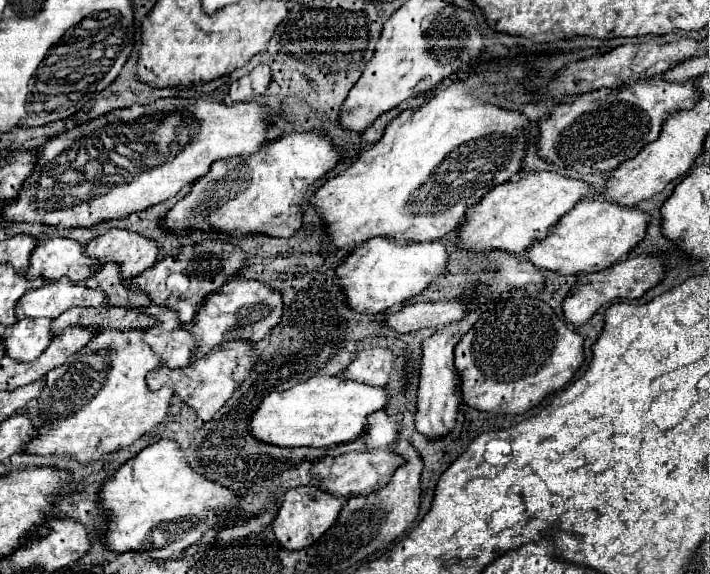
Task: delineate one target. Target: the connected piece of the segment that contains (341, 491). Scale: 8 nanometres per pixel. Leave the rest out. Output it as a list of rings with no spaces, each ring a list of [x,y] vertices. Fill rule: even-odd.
[[[360,450],[360,452],[346,452],[340,456],[324,456],[320,460],[314,462],[312,468],[312,476],[318,478],[320,486],[330,492],[330,494],[338,494],[340,498],[350,498],[350,496],[358,496],[358,494],[370,494],[378,488],[382,488],[384,484],[388,484],[388,480],[392,478],[394,470],[400,468],[406,460],[400,454],[394,454],[392,450]]]

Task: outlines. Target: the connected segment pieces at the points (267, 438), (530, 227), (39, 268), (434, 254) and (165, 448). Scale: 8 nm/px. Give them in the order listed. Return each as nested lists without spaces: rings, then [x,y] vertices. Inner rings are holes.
[[[312,376],[306,382],[298,382],[294,388],[284,392],[268,394],[256,414],[252,416],[250,430],[262,442],[278,446],[314,446],[326,448],[342,442],[356,440],[366,432],[368,416],[376,410],[386,408],[388,390],[386,386],[370,386],[364,382],[346,380],[340,376]]]
[[[530,172],[516,182],[500,184],[492,188],[480,202],[478,208],[466,212],[466,220],[460,226],[460,242],[466,250],[488,252],[488,250],[508,250],[522,254],[530,244],[544,240],[558,220],[570,212],[582,198],[590,194],[592,186],[584,180],[566,178],[558,172]]]
[[[54,236],[38,242],[26,276],[42,276],[46,280],[68,276],[74,282],[84,282],[98,268],[98,260],[90,258],[78,240]]]
[[[378,236],[362,242],[358,248],[354,248],[348,258],[338,266],[338,282],[342,288],[348,292],[348,300],[356,312],[366,312],[366,314],[376,314],[392,308],[394,304],[402,304],[404,300],[424,292],[430,282],[438,280],[448,264],[448,250],[440,240],[430,240],[430,242],[408,242],[406,246],[396,244],[392,238]]]
[[[160,438],[136,458],[128,460],[114,478],[104,484],[100,500],[110,514],[104,544],[112,552],[162,550],[162,558],[176,558],[214,528],[224,512],[238,508],[242,496],[194,472],[178,442]]]

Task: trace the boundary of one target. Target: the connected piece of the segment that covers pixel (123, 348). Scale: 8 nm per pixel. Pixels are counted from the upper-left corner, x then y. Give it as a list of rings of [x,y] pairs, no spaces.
[[[144,328],[102,330],[82,350],[70,356],[70,360],[66,360],[62,366],[48,372],[46,388],[42,390],[42,396],[34,402],[36,406],[26,408],[26,412],[34,420],[34,426],[40,428],[34,440],[26,444],[26,452],[72,454],[80,462],[90,462],[90,460],[98,460],[106,452],[114,452],[130,446],[132,442],[148,434],[156,424],[160,424],[166,418],[174,390],[170,386],[164,386],[160,390],[150,390],[150,386],[146,384],[146,374],[156,370],[162,364],[162,360],[144,342],[144,332],[146,332]]]

